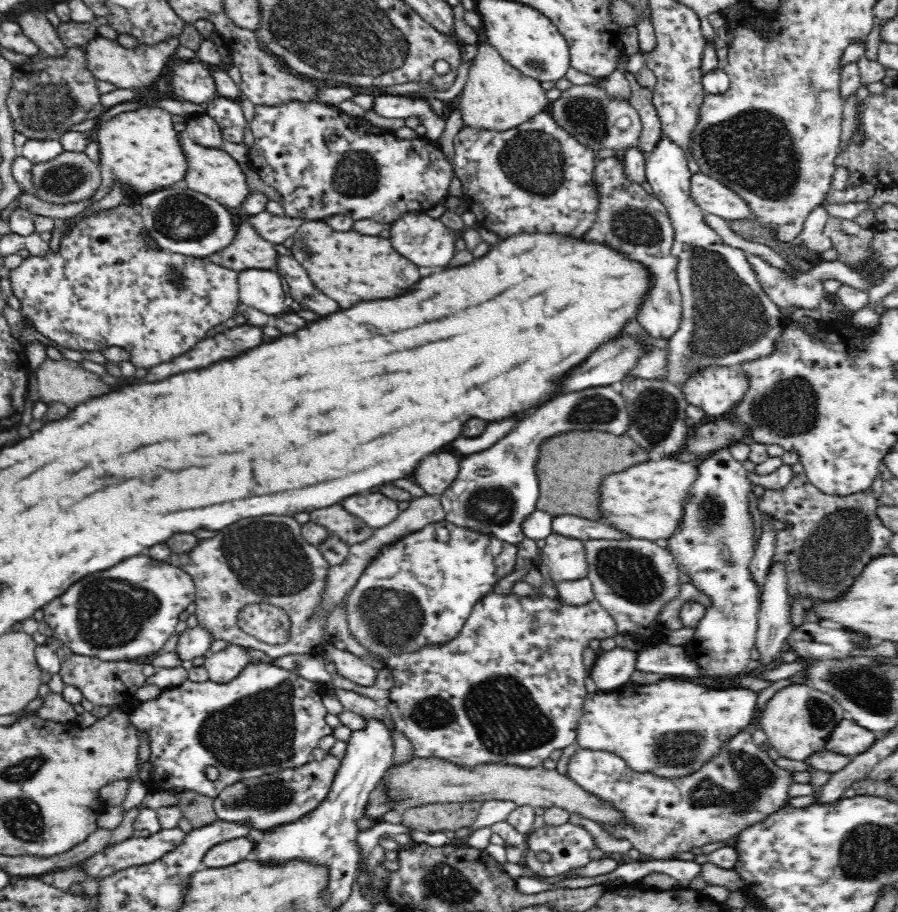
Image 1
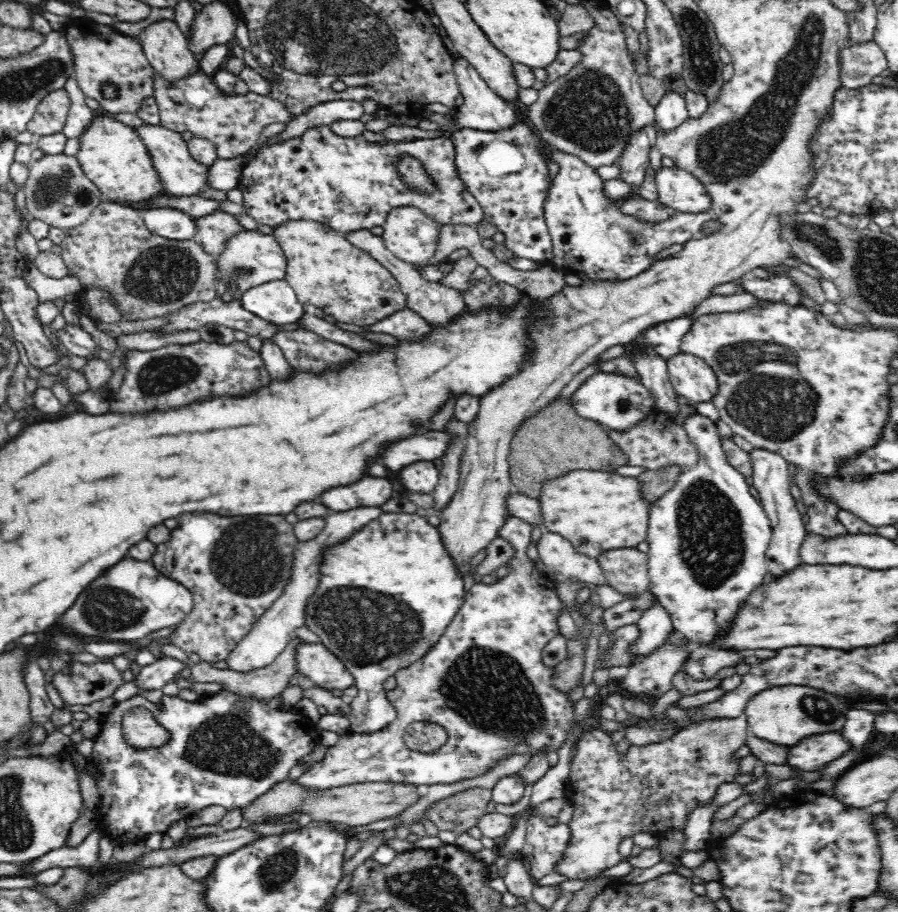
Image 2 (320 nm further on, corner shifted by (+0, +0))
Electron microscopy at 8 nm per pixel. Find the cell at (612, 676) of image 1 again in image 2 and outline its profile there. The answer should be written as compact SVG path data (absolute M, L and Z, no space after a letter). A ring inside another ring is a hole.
M653 596L651 605L642 611L637 624L641 633L631 646L631 652L639 656L647 656L652 650L663 645L675 630L670 613L656 596Z

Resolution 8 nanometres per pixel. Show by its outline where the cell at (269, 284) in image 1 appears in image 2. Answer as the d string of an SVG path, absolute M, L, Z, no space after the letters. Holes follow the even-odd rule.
M285 278L256 286L239 299L248 312L278 326L298 323L306 314Z

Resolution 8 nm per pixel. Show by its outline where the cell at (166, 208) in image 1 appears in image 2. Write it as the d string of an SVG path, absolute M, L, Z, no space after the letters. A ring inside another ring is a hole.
M170 208L148 209L142 213L144 224L154 235L170 240L190 240L196 234L196 218Z

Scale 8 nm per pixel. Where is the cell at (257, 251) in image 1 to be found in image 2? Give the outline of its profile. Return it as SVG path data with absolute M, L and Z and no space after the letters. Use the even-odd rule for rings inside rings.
M216 211L196 218L196 234L192 238L204 252L211 255L220 254L224 242L243 230L233 214Z

